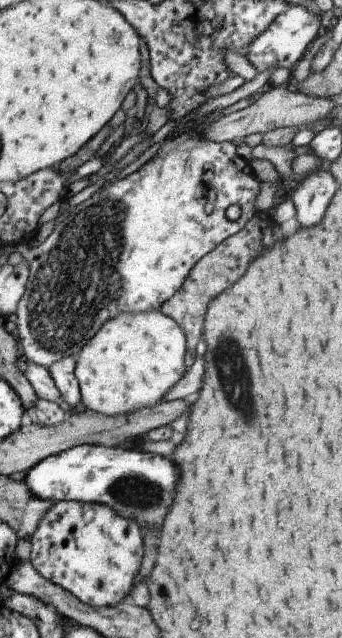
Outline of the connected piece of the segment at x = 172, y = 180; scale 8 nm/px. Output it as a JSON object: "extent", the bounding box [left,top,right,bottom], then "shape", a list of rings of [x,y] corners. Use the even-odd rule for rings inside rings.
{"extent":[16,122,260,368],"shape":[[[212,122],[204,124],[200,123],[197,128],[195,128],[193,131],[186,131],[183,133],[183,127],[186,126],[186,124],[181,123],[179,124],[179,127],[175,128],[163,141],[161,141],[160,149],[157,151],[157,153],[145,164],[143,164],[136,172],[128,175],[127,177],[116,179],[114,182],[112,182],[110,185],[102,188],[102,190],[96,191],[92,196],[90,196],[88,199],[84,200],[80,204],[76,205],[75,207],[71,208],[71,211],[69,211],[65,216],[64,220],[60,223],[60,225],[56,225],[53,228],[53,231],[44,239],[44,242],[41,242],[40,244],[36,245],[32,248],[26,248],[26,246],[22,246],[22,243],[20,243],[20,246],[16,246],[16,250],[24,256],[27,264],[29,264],[29,275],[28,280],[26,283],[26,290],[24,291],[24,294],[22,295],[22,298],[20,299],[16,314],[16,324],[19,328],[19,334],[18,334],[18,340],[20,341],[20,346],[22,346],[22,352],[24,352],[25,357],[30,360],[32,363],[36,363],[37,365],[43,366],[44,368],[48,368],[48,366],[53,365],[54,362],[58,362],[61,358],[66,357],[72,357],[76,359],[76,356],[78,353],[81,352],[82,347],[85,346],[86,343],[89,342],[89,340],[96,334],[96,332],[99,331],[99,328],[106,324],[107,320],[110,320],[110,318],[114,318],[118,315],[124,315],[124,314],[134,314],[140,311],[149,311],[150,309],[159,309],[161,308],[161,304],[164,304],[166,302],[166,299],[169,299],[181,286],[182,283],[186,280],[186,277],[188,276],[188,273],[194,268],[194,265],[203,257],[206,256],[211,250],[214,250],[221,242],[224,242],[224,240],[230,238],[231,236],[234,236],[239,230],[242,230],[242,228],[245,227],[245,224],[252,218],[256,210],[254,208],[254,203],[256,200],[256,196],[258,196],[258,191],[260,190],[259,183],[260,180],[255,176],[255,173],[246,160],[244,160],[238,153],[237,153],[237,147],[234,142],[230,141],[224,141],[224,142],[214,142],[213,140],[207,139],[206,137],[203,137],[202,130],[205,128],[205,126],[208,126],[208,124],[212,124]],[[232,204],[238,204],[240,208],[242,209],[242,215],[240,218],[236,221],[231,221],[226,217],[226,209],[229,206],[232,206]]]}

